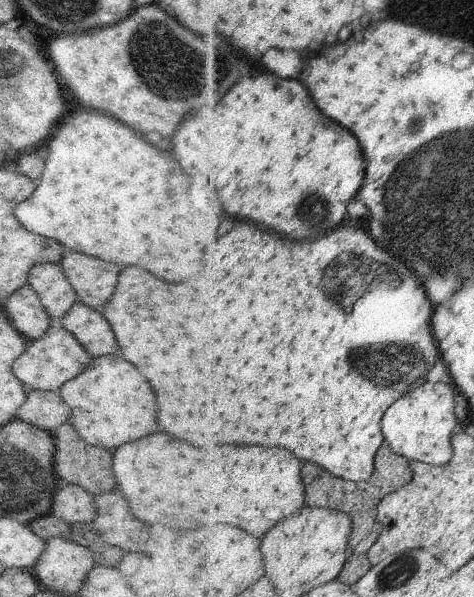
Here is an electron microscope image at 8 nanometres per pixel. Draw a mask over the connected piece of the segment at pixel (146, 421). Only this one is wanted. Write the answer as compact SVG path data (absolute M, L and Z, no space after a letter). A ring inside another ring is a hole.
M121 353L93 358L85 371L65 382L60 389L60 394L72 409L68 421L77 430L79 437L90 446L114 452L129 441L137 441L137 439L143 439L145 435L155 433L159 427L157 425L155 393L151 391L149 381L129 361L125 361L121 357Z

